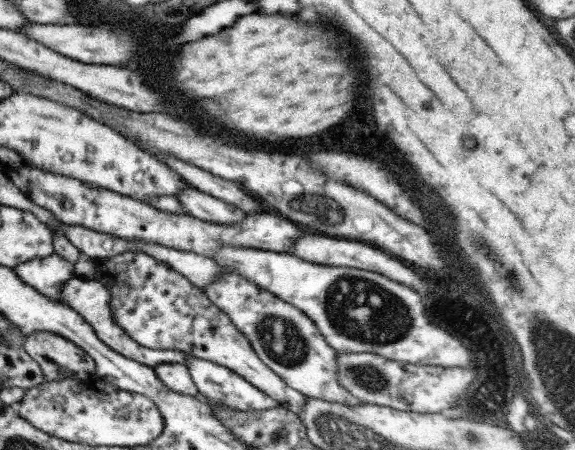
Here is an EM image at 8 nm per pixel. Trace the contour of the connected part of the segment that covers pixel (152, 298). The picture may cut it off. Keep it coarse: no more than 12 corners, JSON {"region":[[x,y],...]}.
{"region":[[143,252],[92,258],[133,341],[226,367],[297,415],[306,397],[203,290]]}

